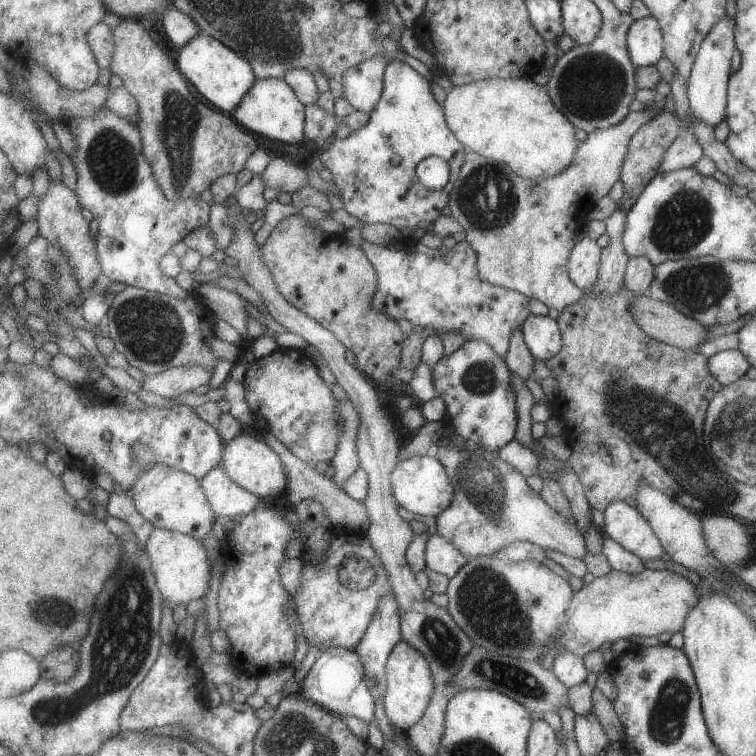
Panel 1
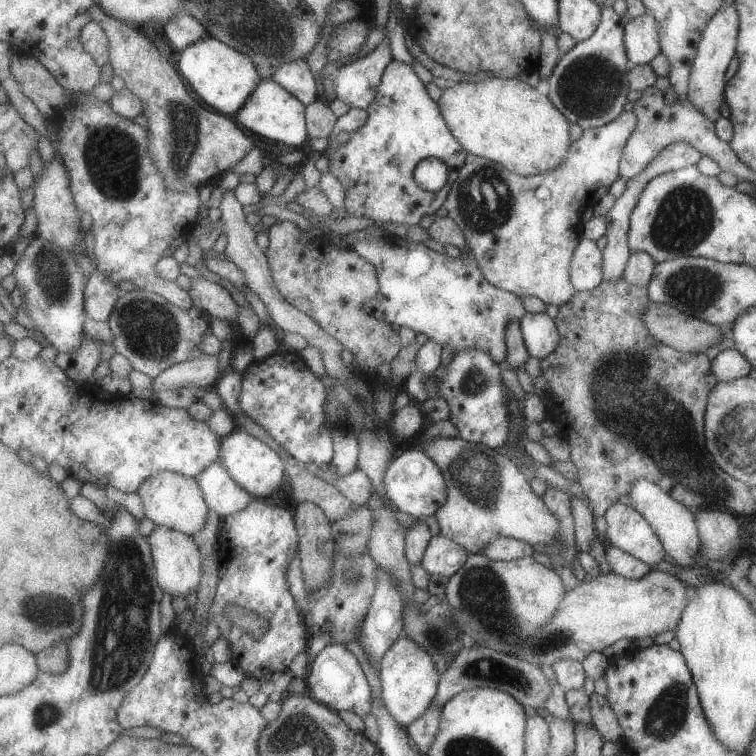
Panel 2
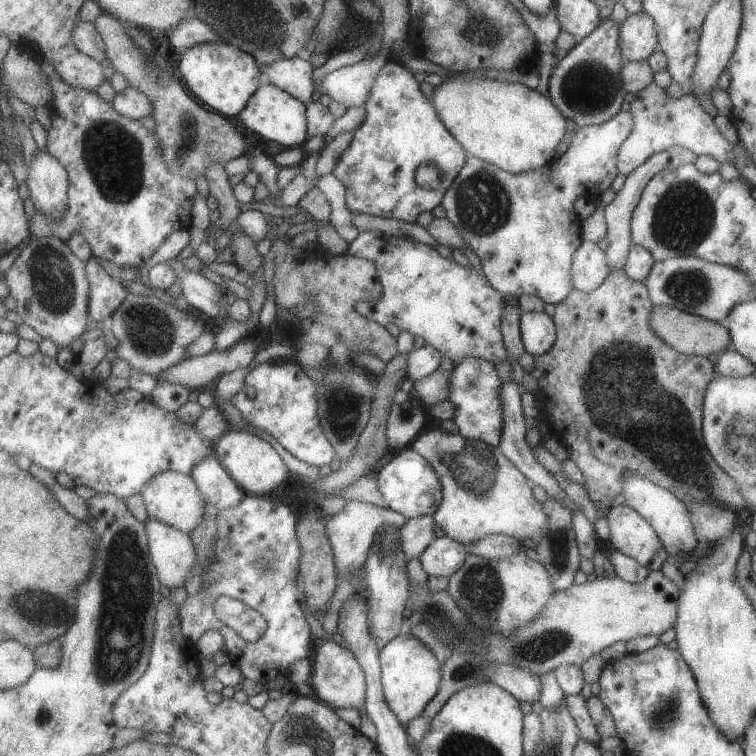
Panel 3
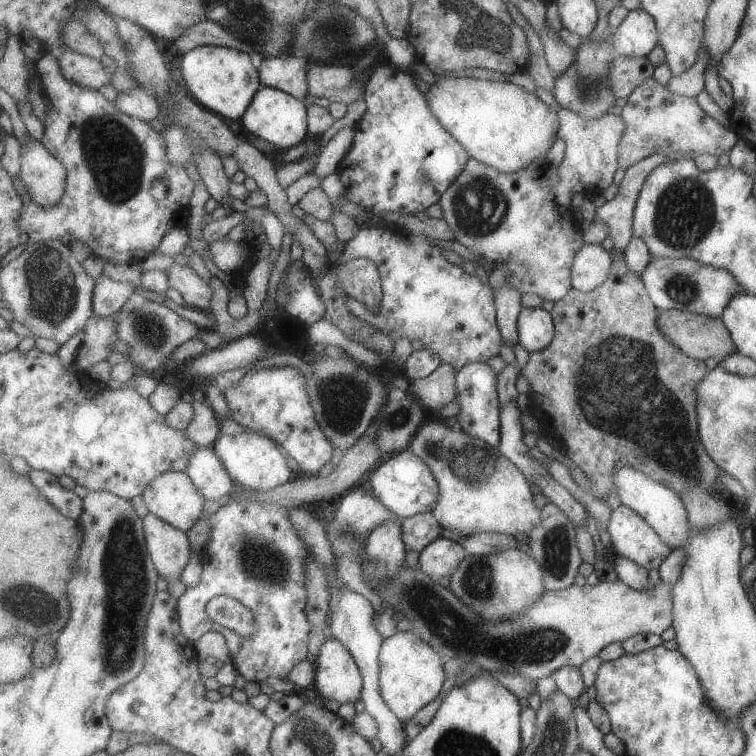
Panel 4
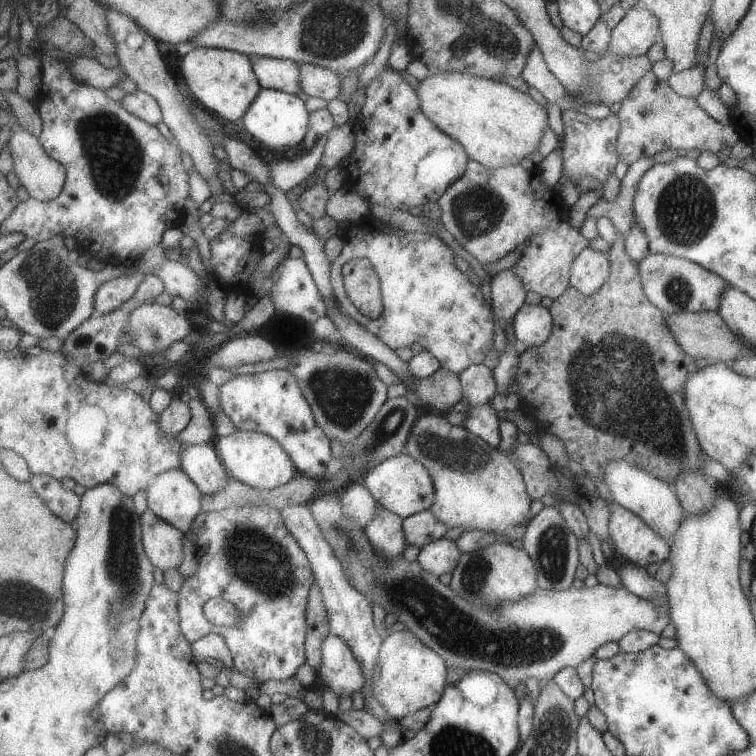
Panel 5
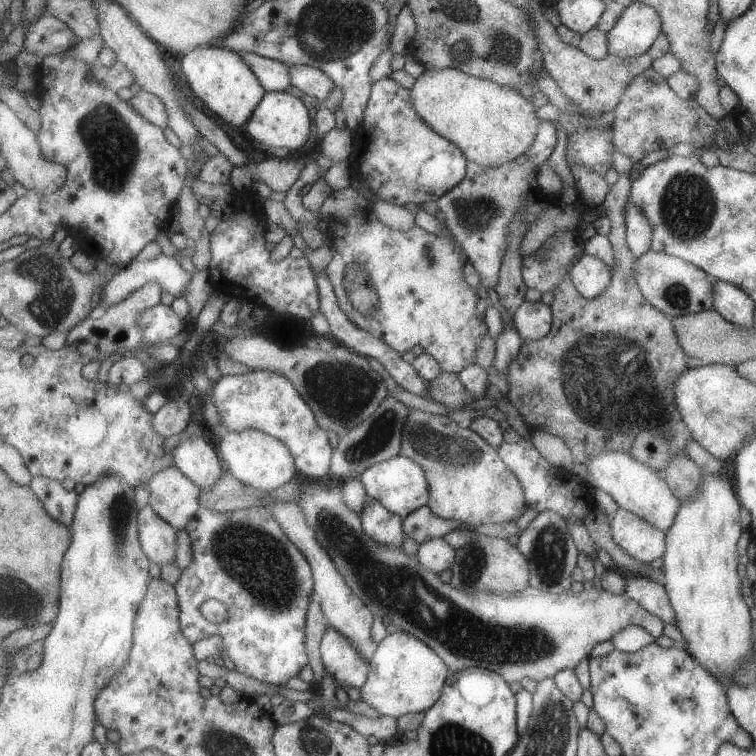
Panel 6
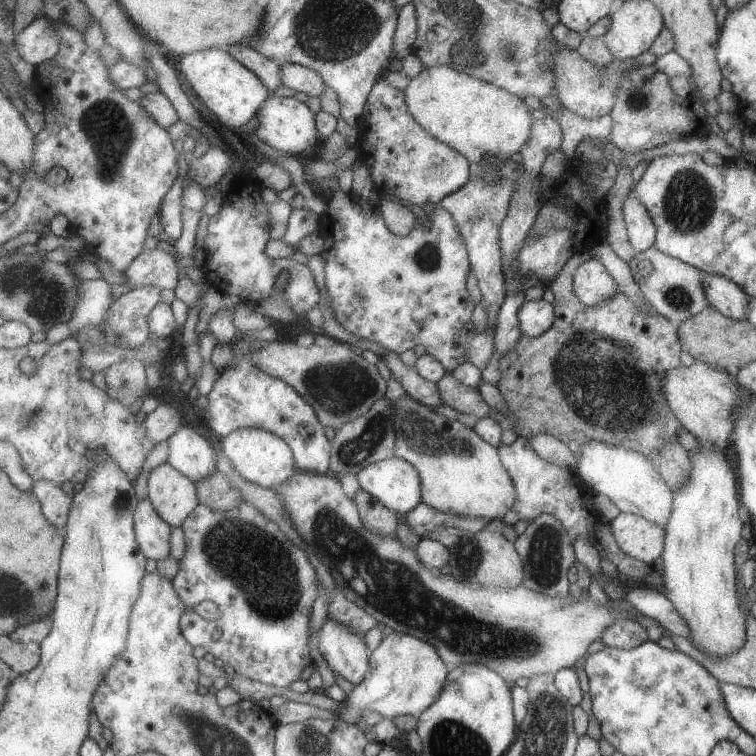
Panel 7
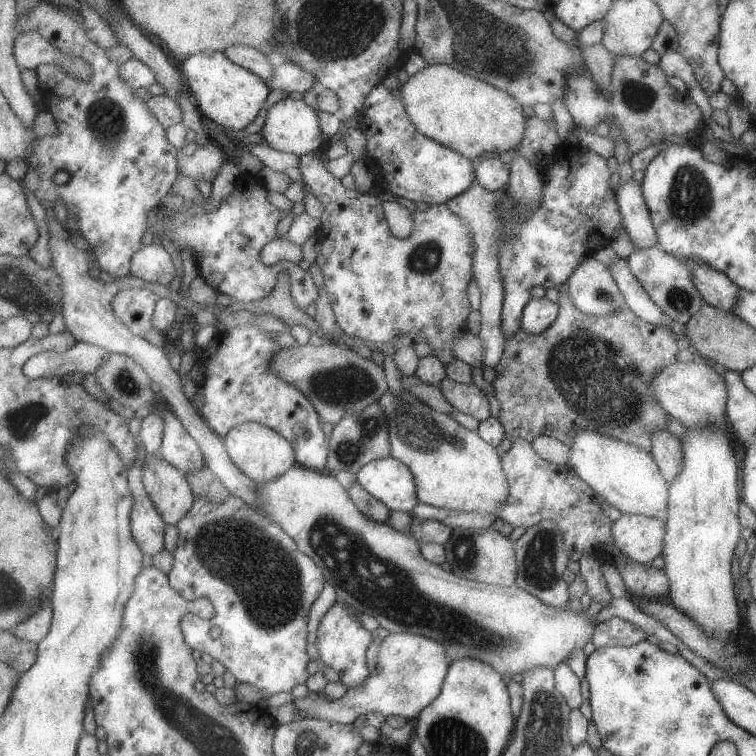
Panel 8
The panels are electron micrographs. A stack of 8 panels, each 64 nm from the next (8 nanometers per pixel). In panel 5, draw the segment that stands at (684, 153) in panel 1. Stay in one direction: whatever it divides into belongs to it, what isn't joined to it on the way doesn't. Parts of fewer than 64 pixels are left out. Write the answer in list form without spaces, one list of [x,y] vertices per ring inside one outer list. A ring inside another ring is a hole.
[[[641,158],[628,166],[625,176],[620,180],[620,188],[617,197],[612,202],[599,200],[594,206],[587,210],[586,216],[599,219],[605,217],[613,224],[615,234],[619,234],[623,240],[629,234],[631,222],[633,222],[633,194],[635,194],[635,186],[645,173],[647,168],[654,166],[652,158]]]

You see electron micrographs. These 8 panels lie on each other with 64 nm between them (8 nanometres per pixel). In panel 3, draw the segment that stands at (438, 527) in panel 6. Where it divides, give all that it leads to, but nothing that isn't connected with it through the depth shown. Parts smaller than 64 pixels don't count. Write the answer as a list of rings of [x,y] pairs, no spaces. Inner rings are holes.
[[[433,515],[417,516],[411,518],[402,529],[403,550],[408,560],[421,559],[421,554],[436,540],[436,524]]]

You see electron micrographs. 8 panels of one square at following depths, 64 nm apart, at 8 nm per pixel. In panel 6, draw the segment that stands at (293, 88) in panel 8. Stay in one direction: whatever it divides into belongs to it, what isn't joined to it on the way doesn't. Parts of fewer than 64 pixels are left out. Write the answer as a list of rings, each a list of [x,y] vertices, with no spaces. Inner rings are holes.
[[[291,65],[290,67],[293,86],[309,97],[315,97],[319,101],[325,101],[331,96],[333,88],[336,88],[331,78],[319,70],[319,68],[313,68],[307,65]]]

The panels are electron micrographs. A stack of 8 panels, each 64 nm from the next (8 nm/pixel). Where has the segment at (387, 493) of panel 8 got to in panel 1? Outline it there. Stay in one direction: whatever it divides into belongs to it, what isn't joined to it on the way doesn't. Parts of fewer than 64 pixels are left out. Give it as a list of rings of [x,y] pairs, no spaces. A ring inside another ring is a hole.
[[[432,452],[425,456],[411,456],[397,462],[397,466],[391,474],[391,486],[393,486],[393,494],[401,507],[421,516],[439,517],[439,514],[452,506],[455,497],[453,482],[449,478],[447,468]]]

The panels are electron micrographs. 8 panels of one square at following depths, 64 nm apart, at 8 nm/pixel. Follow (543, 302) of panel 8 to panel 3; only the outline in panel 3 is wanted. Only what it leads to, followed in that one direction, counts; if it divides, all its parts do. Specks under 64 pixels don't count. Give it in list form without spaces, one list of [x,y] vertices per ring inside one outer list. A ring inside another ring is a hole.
[[[522,311],[518,324],[524,351],[532,356],[544,354],[555,341],[555,326],[544,311]]]

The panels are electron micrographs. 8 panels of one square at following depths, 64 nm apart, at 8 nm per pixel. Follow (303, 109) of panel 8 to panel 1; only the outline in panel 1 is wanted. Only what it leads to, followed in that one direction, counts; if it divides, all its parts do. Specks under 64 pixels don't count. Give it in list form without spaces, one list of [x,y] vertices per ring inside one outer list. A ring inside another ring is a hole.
[[[271,77],[257,80],[233,116],[237,123],[255,134],[283,144],[294,145],[307,138],[306,108],[307,106],[297,97],[296,91],[285,80]]]

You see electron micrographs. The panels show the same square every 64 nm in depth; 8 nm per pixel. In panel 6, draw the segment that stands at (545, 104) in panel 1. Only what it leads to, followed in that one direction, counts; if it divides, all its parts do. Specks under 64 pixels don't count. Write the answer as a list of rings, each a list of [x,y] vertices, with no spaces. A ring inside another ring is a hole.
[[[445,68],[443,71],[427,69],[425,74],[415,81],[411,88],[411,95],[413,106],[416,107],[421,118],[437,134],[445,136],[459,147],[464,152],[465,159],[480,166],[497,167],[523,155],[525,150],[534,142],[537,124],[542,120],[536,116],[536,107],[533,106],[532,102],[525,100],[513,88],[499,86],[496,83],[464,74],[453,68]]]

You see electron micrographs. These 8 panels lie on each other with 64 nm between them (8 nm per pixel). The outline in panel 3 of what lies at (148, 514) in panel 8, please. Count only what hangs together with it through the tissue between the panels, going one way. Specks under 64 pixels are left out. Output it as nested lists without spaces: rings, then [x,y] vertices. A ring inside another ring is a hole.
[[[148,517],[144,523],[152,562],[157,566],[161,585],[169,590],[184,588],[197,563],[197,552],[191,536],[155,518]]]

